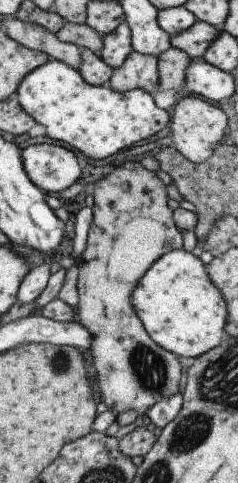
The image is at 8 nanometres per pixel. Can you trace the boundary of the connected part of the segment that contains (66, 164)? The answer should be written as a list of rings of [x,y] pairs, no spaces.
[[[34,144],[22,150],[24,168],[31,181],[49,196],[57,196],[82,176],[80,160],[58,144]]]

